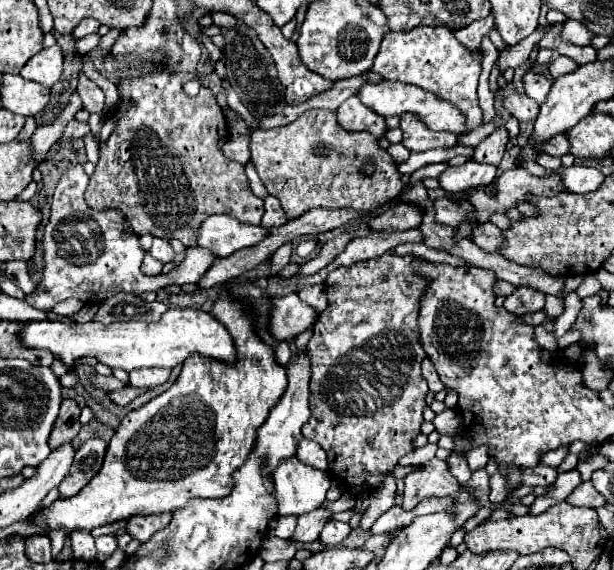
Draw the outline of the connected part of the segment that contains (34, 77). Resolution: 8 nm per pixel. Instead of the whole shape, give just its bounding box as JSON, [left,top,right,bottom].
[21,43,63,87]

